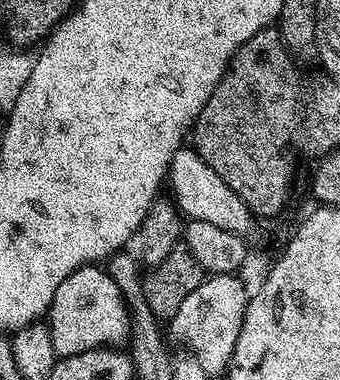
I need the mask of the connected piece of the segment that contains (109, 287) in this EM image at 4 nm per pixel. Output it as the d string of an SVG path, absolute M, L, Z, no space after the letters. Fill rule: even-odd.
M102 266L77 268L60 286L50 304L48 323L52 334L52 346L59 357L85 352L87 348L118 346L130 334L130 309L116 282Z

